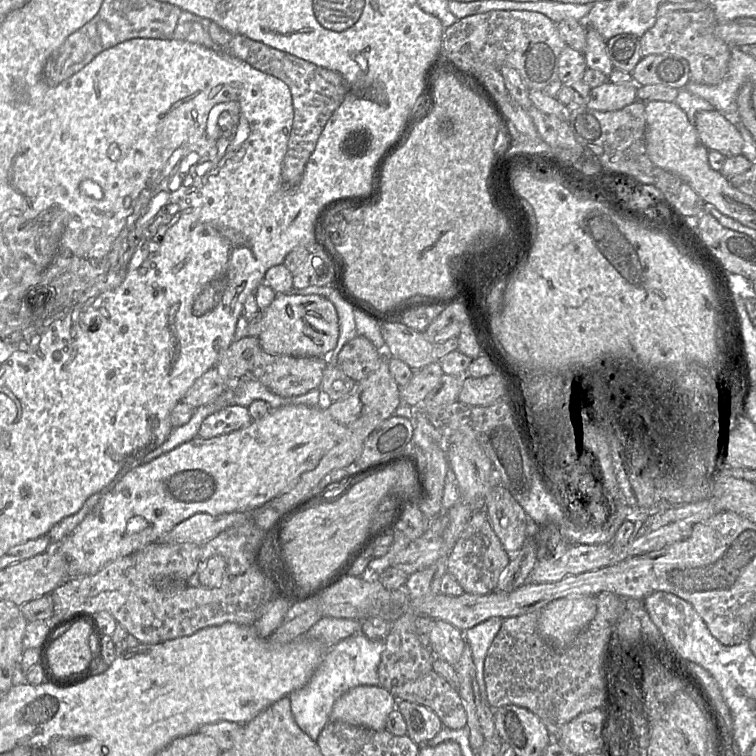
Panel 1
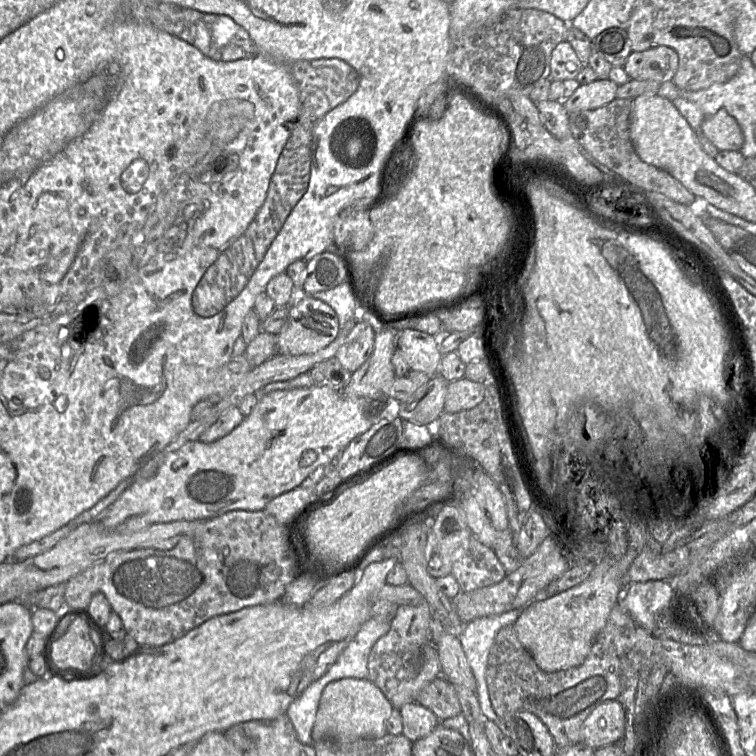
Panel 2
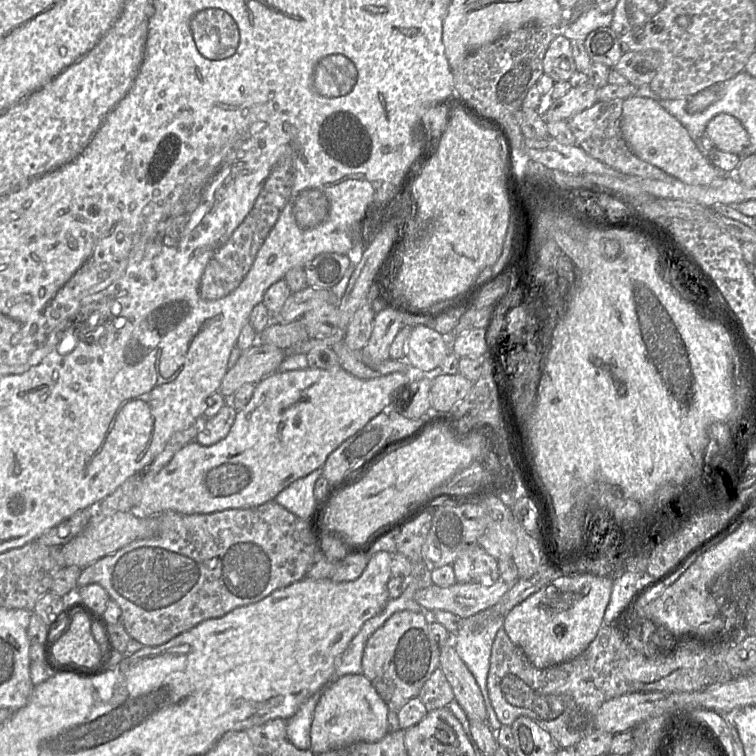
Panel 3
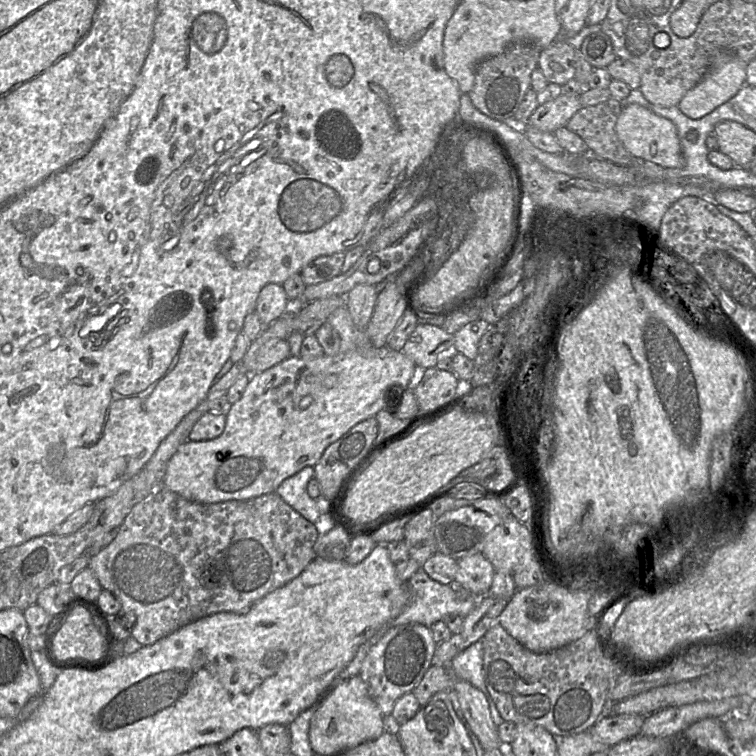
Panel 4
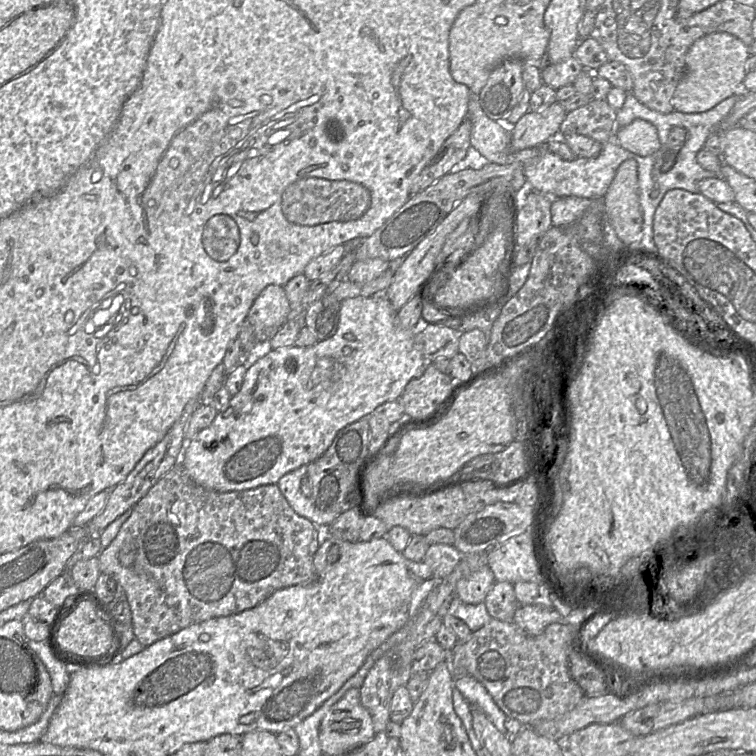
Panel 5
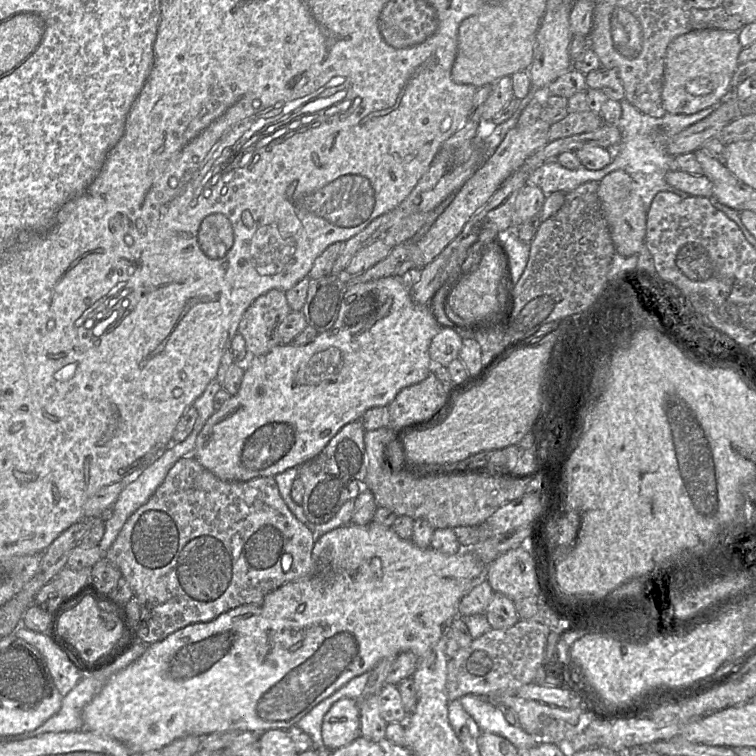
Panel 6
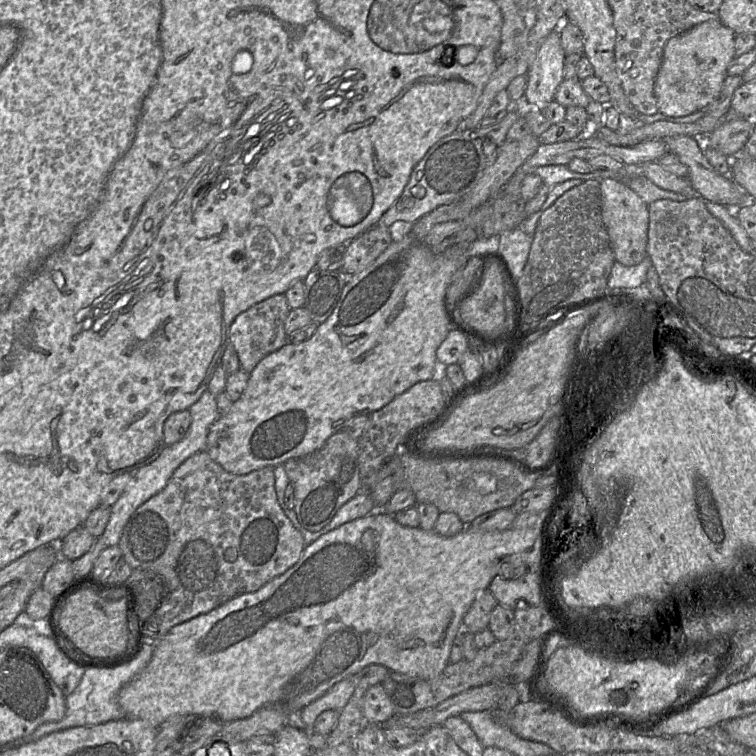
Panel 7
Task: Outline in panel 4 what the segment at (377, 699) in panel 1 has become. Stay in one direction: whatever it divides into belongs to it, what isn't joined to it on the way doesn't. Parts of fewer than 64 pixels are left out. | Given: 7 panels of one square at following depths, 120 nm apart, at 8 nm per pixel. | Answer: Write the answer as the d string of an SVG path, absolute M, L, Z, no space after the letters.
M360 675L338 680L311 719L311 747L317 754L337 755L362 743L374 741L384 733L383 717L378 706L369 697Z

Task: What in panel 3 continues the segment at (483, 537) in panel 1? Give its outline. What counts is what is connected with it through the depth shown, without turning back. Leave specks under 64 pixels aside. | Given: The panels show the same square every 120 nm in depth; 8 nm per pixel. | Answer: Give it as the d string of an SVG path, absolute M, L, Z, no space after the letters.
M479 545L461 553L452 566L459 583L492 585L500 578L498 560Z

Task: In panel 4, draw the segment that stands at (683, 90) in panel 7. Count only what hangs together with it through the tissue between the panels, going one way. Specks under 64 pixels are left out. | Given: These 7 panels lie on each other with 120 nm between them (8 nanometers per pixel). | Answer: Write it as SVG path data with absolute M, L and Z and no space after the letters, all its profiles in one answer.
M721 54L696 86L678 103L683 114L699 119L734 97L746 84L748 64L735 54Z

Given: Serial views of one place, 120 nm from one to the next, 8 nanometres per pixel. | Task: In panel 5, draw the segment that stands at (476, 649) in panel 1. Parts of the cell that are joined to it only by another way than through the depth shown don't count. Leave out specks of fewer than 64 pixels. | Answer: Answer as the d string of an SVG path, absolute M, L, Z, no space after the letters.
M467 675L455 678L454 686L470 706L479 708L502 734L506 734L505 720L507 716L495 704L480 682Z

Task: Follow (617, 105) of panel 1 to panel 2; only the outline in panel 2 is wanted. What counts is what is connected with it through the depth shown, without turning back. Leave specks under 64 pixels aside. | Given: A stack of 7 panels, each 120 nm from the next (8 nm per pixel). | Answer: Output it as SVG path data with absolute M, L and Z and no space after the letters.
M609 78L596 79L589 84L580 85L570 97L564 98L562 103L568 113L595 109L613 101L618 86Z

